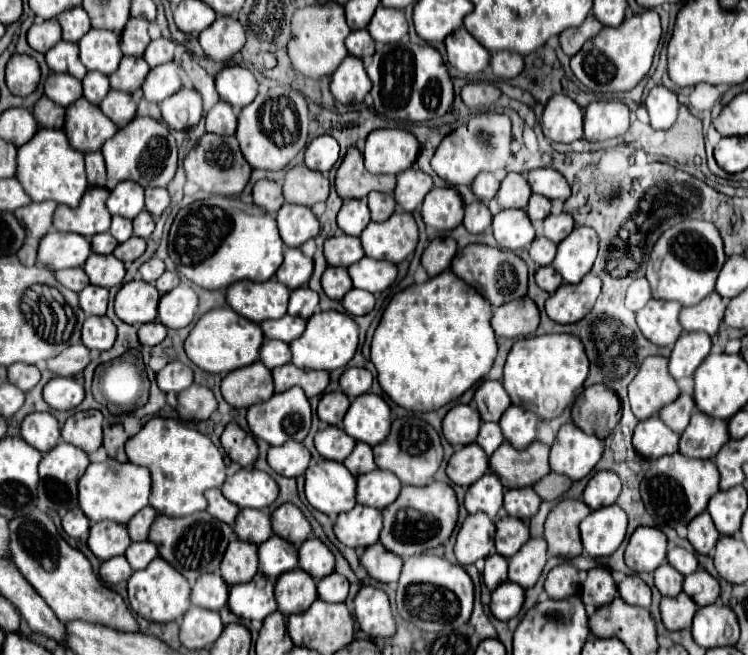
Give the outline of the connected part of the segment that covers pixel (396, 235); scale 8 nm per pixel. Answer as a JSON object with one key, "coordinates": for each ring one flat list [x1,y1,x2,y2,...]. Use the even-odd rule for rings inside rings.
{"coordinates":[[395,212,385,222,369,222,359,238,365,256,399,264,415,252,417,224,409,212]]}

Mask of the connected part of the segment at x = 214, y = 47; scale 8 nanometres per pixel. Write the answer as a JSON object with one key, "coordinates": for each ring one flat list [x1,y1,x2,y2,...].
{"coordinates":[[219,16,199,34,199,44,213,60,229,60,245,44,245,28,233,16]]}

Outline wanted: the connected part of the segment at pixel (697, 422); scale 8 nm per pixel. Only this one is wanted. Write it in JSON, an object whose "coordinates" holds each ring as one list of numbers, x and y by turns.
{"coordinates":[[693,412,691,424,681,434,679,452,689,458,715,458,721,446,729,440,727,422,711,418,703,412]]}

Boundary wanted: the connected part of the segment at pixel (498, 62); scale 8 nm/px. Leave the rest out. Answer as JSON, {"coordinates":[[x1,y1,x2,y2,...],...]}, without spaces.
{"coordinates":[[495,52,491,54,491,70,499,78,515,78,523,70,521,54,513,52]]}

